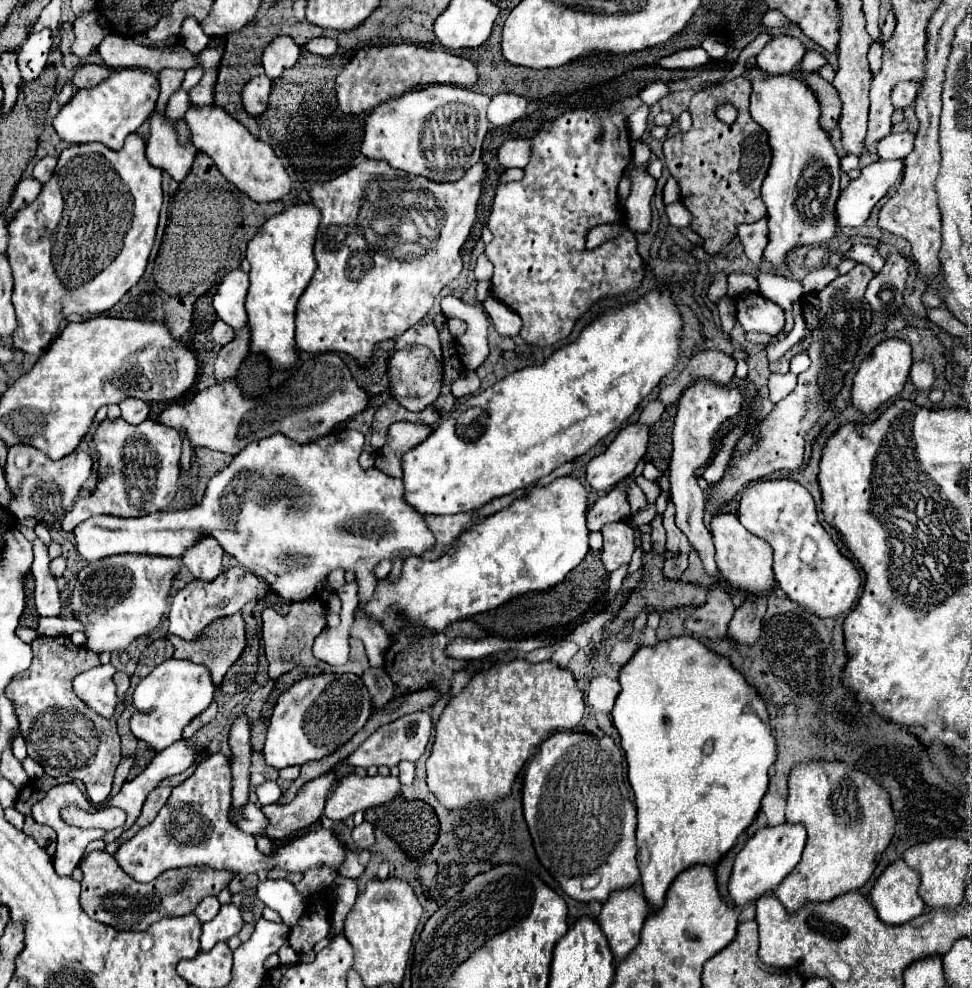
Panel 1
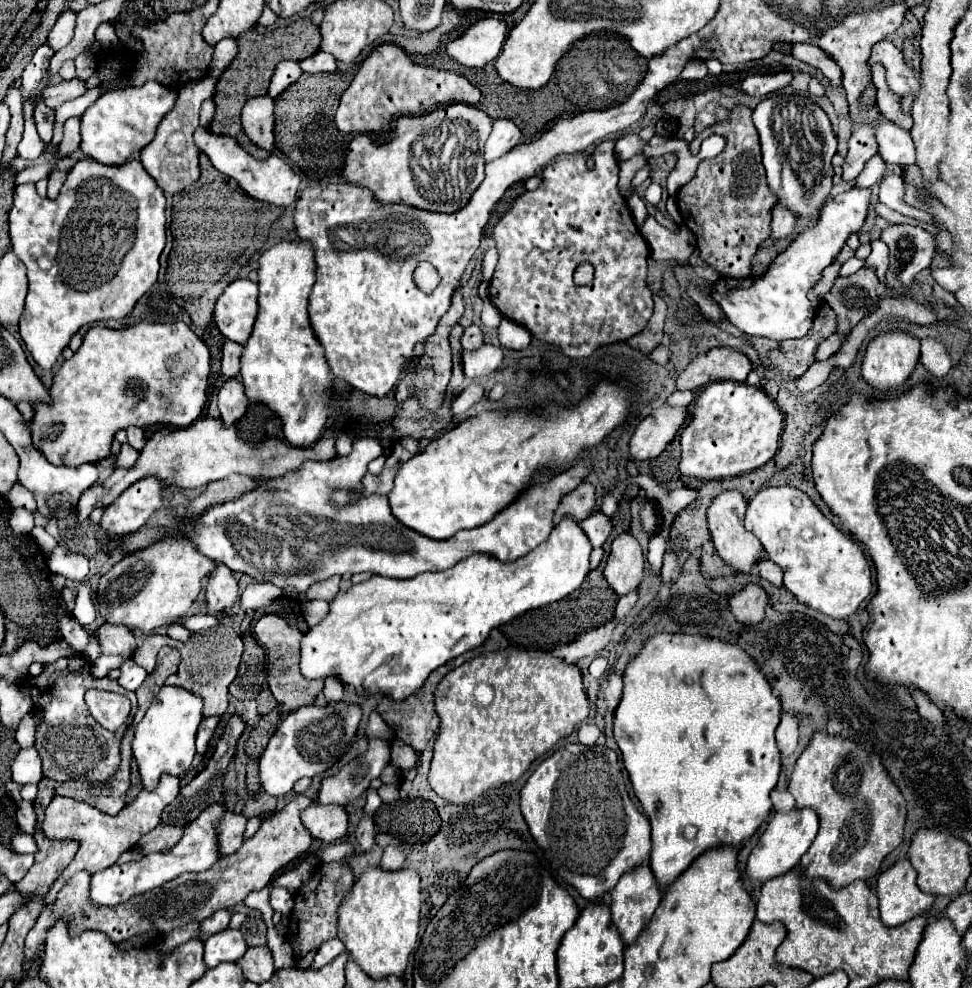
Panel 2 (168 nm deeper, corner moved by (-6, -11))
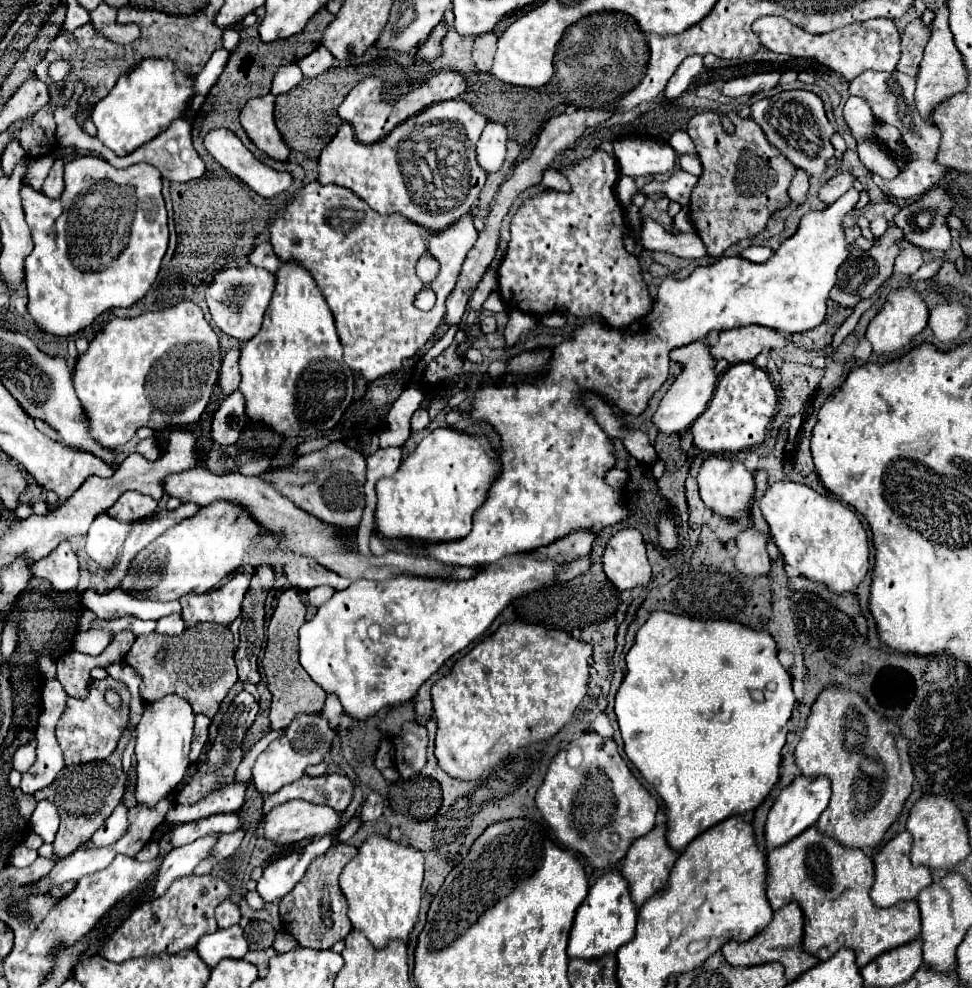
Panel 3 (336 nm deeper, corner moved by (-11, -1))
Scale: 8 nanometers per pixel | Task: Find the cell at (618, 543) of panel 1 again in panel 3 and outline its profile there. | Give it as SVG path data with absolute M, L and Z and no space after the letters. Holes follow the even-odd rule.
M622 528L608 540L602 566L604 574L618 590L644 586L652 578L644 538L636 528Z

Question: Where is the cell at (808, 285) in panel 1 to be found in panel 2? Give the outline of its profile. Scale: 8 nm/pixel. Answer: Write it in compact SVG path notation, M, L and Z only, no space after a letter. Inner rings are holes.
M853 256L853 258L849 258L849 260L847 260L847 262L841 266L839 276L841 276L841 278L847 278L847 276L855 274L857 270L861 270L861 268L863 268L863 264L865 264L863 260L859 260L859 258L855 258L855 256Z

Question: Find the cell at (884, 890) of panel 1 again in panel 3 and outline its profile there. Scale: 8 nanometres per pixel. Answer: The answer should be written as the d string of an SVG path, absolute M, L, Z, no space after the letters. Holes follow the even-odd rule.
M904 830L896 834L892 840L888 840L874 856L876 876L874 876L874 884L870 890L870 898L874 900L876 906L886 908L886 906L894 906L900 900L914 900L918 892L932 882L930 870L926 866L914 866L910 862L910 840L912 840L910 832Z

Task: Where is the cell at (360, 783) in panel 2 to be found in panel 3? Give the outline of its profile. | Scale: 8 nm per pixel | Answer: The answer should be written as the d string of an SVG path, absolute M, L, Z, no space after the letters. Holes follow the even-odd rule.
M324 774L324 776L302 776L300 780L284 786L276 794L268 796L264 802L262 814L272 810L278 804L290 800L306 800L312 804L326 804L336 812L344 812L352 800L352 782L344 774Z

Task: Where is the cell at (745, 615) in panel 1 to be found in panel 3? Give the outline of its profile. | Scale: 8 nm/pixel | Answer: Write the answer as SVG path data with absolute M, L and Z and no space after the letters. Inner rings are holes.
M752 524L744 532L740 532L736 536L738 554L734 558L738 572L746 574L748 578L764 576L766 572L770 572L770 556L766 544L768 544L768 536L758 532Z

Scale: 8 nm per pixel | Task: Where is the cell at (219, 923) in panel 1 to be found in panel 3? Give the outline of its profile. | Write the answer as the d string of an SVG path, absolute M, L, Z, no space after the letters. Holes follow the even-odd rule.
M240 926L216 930L214 934L202 936L194 948L208 968L214 968L222 958L244 958L248 944Z

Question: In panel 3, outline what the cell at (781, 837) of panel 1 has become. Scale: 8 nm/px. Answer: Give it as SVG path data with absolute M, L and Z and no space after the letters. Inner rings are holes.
M796 776L788 786L784 786L768 812L766 820L766 844L768 846L782 846L788 840L796 838L802 830L816 824L822 810L826 810L830 802L830 780L826 776Z

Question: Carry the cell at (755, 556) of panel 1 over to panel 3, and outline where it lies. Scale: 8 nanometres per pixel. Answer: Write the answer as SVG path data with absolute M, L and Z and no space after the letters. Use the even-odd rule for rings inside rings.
M708 456L698 472L698 486L702 502L716 514L724 518L740 518L746 514L748 506L752 504L754 496L754 476L746 470L746 466L738 460L724 458L724 456Z

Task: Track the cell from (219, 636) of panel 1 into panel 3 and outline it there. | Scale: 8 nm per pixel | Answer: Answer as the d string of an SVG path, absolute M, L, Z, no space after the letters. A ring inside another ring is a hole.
M202 624L190 630L184 630L180 636L162 638L152 632L146 636L138 636L128 654L124 656L124 664L128 664L140 678L140 698L150 704L168 694L176 694L190 702L194 714L204 714L212 718L218 712L220 702L228 694L228 690L236 684L236 664L234 664L234 644L232 632L226 626ZM164 650L164 660L156 660L156 654Z

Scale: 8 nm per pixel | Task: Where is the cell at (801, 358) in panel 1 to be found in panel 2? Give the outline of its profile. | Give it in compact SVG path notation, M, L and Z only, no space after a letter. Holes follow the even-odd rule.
M829 336L827 340L823 340L821 344L819 344L819 348L817 348L817 358L815 358L815 362L821 362L821 360L827 360L829 356L833 356L835 354L835 350L839 348L839 336Z

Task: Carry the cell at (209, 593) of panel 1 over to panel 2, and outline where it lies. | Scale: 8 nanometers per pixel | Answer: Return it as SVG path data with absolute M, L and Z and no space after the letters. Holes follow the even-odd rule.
M171 624L167 628L167 634L173 638L173 640L181 640L181 642L187 642L191 638L191 632L183 626L183 624Z

